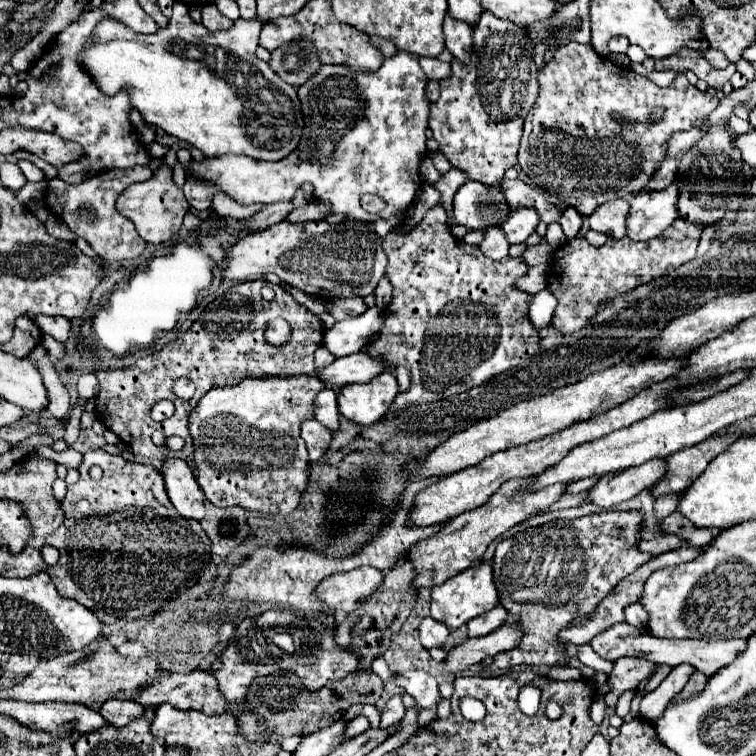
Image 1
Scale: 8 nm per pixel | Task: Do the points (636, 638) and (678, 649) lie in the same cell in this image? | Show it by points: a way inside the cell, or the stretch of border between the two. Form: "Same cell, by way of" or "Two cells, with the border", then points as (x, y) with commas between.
Same cell, by way of (657, 648)

